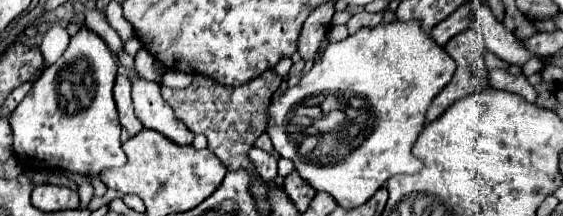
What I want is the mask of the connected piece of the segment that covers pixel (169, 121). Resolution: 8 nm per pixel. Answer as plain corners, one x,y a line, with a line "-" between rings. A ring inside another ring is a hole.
125,51
117,56
120,64
133,70
133,102
135,102
135,112
141,118
143,126
161,130
161,134
167,134
167,138
173,142
191,144
193,132
185,124
177,122
173,108
165,104
161,98
159,84
141,78
135,70
134,58

